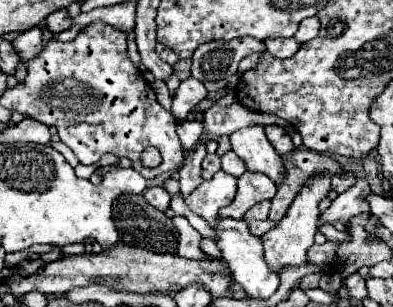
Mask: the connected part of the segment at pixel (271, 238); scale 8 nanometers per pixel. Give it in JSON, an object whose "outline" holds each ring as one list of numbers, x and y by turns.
{"outline":[[327,174,311,176,301,188,301,192,297,194,297,198,293,200,293,204,289,206,289,212,285,214,285,218,275,228,271,228,267,234,261,236,263,250,265,250,265,262,269,264,269,268,279,272,285,266,305,264,305,254,313,246,313,236,317,232,317,220,319,220,317,204,329,194,329,190,331,190,331,178]]}

